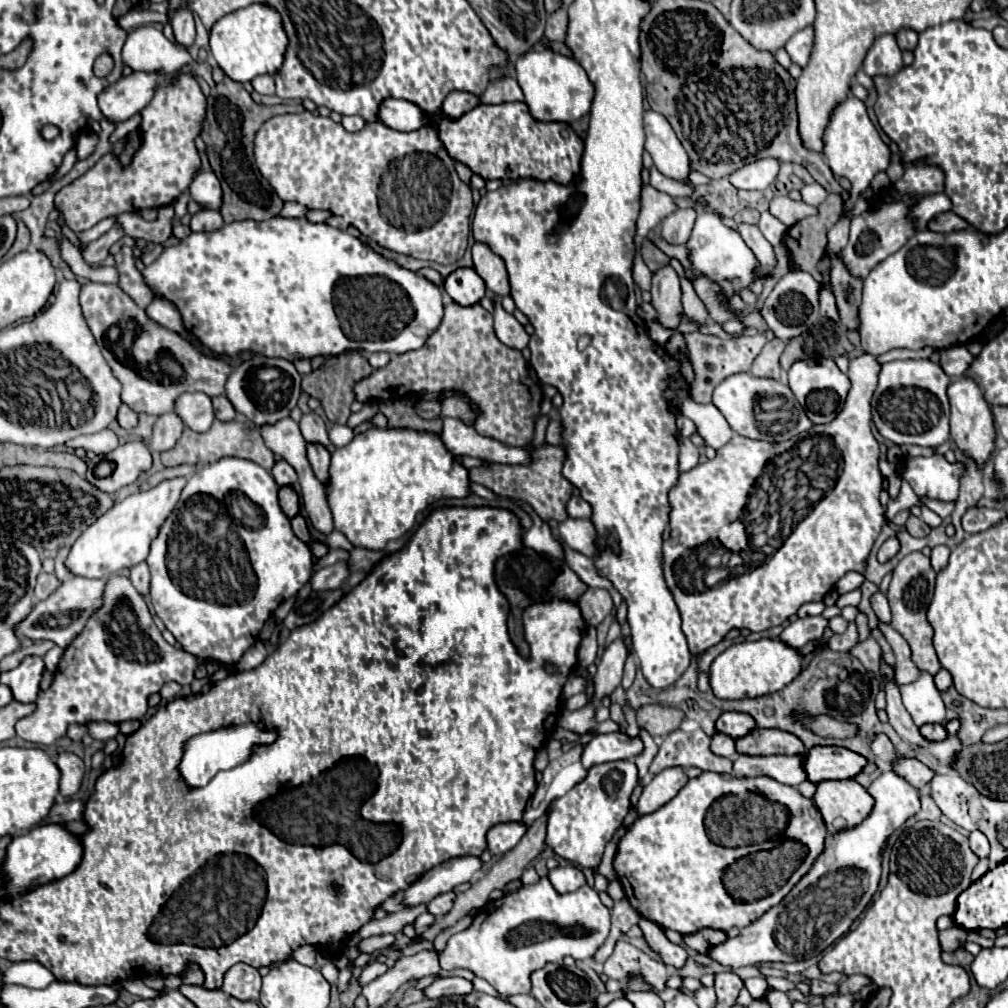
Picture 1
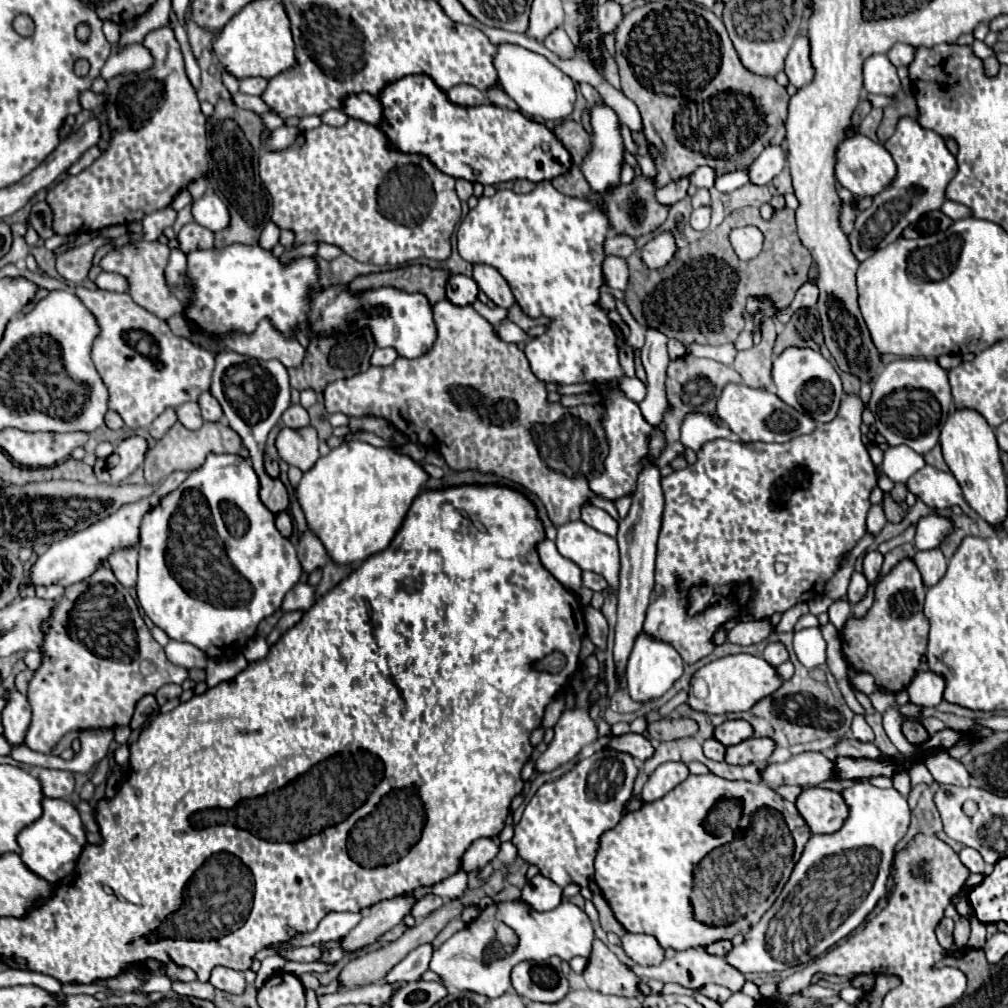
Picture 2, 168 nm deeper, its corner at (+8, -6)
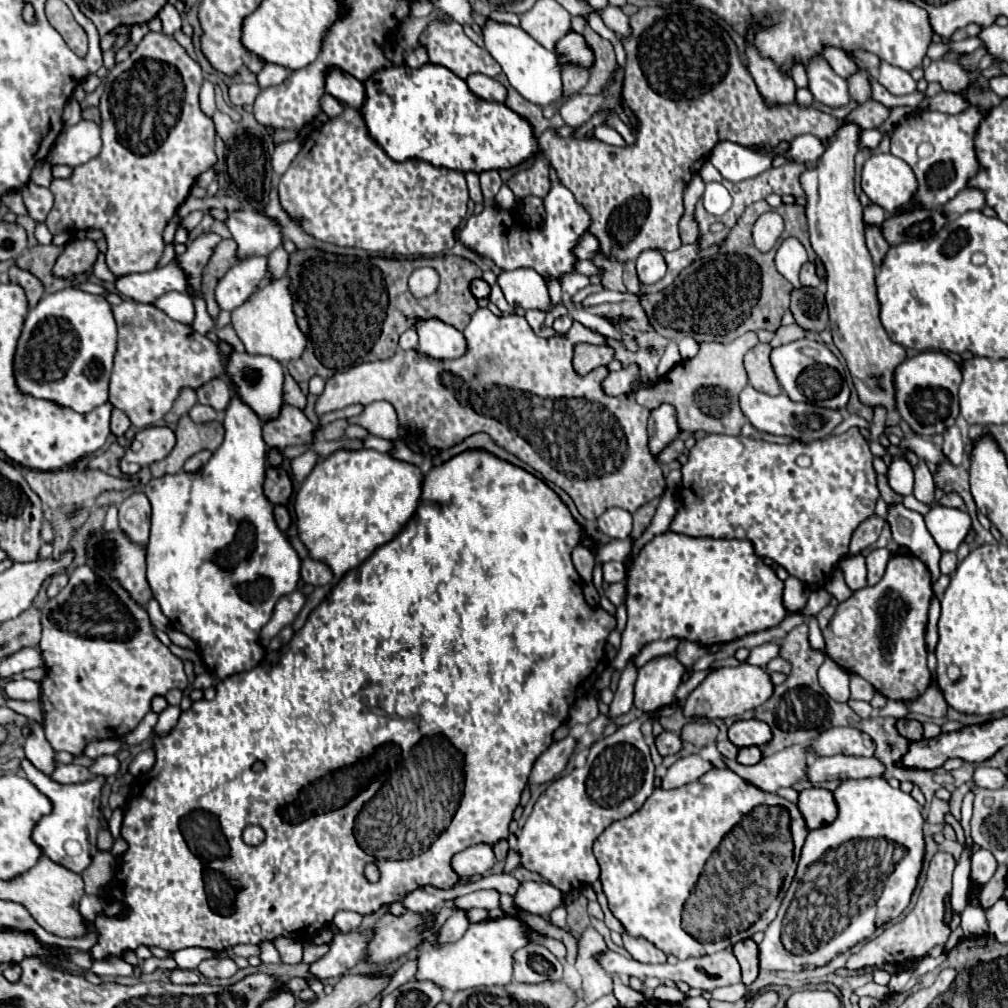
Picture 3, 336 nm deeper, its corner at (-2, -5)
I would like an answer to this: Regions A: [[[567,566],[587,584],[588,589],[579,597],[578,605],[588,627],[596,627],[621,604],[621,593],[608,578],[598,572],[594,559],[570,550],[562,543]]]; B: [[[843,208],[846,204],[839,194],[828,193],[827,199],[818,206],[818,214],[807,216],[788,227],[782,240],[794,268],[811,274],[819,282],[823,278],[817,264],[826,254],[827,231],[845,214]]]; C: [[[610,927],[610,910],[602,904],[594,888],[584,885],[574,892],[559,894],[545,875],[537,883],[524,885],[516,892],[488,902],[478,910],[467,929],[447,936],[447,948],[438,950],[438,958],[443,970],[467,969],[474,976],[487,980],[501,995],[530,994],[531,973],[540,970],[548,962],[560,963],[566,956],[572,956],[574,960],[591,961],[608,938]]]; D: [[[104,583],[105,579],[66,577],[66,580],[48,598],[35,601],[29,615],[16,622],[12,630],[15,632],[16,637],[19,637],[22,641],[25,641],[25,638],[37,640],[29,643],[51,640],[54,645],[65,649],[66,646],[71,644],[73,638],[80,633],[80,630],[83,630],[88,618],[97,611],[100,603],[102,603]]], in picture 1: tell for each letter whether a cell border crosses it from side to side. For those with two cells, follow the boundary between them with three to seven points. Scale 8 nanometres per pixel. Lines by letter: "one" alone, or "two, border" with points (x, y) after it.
A: two, border (588, 587), (604, 588), (611, 596), (614, 606)
B: one
C: one
D: one

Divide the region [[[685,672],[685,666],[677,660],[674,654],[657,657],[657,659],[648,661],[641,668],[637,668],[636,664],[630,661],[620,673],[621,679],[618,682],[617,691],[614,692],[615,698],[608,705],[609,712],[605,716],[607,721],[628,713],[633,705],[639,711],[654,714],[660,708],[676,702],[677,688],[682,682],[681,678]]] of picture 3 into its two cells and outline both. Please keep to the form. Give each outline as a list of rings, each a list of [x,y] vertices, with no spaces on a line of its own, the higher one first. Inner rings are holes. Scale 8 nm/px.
[[[674,654],[657,657],[638,668],[634,685],[634,707],[652,713],[676,702],[677,688],[681,684],[685,666]]]
[[[630,661],[620,674],[621,679],[618,682],[618,689],[614,692],[615,698],[608,705],[609,712],[605,716],[607,721],[628,713],[634,705],[634,685],[638,668],[636,664]]]

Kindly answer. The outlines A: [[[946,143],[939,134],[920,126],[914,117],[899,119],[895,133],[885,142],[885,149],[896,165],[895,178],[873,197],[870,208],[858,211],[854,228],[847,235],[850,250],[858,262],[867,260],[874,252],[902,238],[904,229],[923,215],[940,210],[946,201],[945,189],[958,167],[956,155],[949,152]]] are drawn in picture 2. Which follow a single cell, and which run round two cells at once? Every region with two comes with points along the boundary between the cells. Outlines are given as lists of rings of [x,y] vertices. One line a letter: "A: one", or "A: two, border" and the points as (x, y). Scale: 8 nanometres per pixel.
A: one

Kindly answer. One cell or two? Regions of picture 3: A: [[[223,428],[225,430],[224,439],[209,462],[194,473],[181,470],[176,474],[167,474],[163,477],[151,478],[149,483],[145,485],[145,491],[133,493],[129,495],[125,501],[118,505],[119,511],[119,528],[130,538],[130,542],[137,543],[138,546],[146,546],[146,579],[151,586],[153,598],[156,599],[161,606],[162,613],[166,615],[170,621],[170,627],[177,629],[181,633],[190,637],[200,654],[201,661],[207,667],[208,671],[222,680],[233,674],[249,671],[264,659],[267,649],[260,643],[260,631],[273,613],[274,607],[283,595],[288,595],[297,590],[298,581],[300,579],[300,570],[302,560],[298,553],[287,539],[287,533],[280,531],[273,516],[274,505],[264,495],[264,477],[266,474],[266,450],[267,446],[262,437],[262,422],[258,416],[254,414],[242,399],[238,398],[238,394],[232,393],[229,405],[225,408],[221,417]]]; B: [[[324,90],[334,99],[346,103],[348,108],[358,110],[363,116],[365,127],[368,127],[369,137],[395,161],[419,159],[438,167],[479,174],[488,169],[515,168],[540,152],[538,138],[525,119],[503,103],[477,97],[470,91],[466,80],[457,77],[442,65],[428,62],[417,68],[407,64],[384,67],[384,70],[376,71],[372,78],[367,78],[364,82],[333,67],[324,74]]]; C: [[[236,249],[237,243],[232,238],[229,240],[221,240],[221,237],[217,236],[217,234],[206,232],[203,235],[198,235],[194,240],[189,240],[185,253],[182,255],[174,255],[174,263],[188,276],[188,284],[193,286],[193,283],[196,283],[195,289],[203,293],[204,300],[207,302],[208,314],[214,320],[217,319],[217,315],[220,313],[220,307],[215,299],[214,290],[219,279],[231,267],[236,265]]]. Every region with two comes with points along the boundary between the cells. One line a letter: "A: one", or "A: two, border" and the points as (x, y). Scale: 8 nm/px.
A: two, border (144, 492), (151, 506), (150, 529), (146, 546)
B: two, border (363, 82), (364, 100), (359, 110)
C: two, border (221, 240), (212, 249), (203, 267), (199, 289)

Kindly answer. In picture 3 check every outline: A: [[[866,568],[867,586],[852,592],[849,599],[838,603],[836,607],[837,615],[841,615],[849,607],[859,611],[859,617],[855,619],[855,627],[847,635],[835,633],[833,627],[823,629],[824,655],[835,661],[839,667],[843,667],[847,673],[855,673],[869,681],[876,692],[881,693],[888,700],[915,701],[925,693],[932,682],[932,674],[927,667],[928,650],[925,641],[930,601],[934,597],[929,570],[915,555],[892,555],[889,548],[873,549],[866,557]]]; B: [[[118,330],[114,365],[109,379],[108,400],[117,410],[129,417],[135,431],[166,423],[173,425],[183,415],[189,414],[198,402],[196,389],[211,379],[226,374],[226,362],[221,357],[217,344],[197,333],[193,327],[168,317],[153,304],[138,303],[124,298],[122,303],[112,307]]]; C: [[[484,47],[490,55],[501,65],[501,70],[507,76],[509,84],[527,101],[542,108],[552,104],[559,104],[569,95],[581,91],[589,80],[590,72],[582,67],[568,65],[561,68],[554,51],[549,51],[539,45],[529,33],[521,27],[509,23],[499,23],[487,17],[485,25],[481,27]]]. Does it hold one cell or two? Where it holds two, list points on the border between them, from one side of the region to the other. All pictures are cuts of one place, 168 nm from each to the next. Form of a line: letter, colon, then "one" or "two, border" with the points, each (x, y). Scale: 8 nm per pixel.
A: two, border (892, 555), (887, 561), (887, 566), (882, 576), (874, 584), (867, 584)
B: two, border (195, 390), (190, 386), (184, 386), (172, 402), (170, 409), (162, 420), (163, 422)
C: two, border (562, 68), (560, 79), (561, 98), (563, 100)

